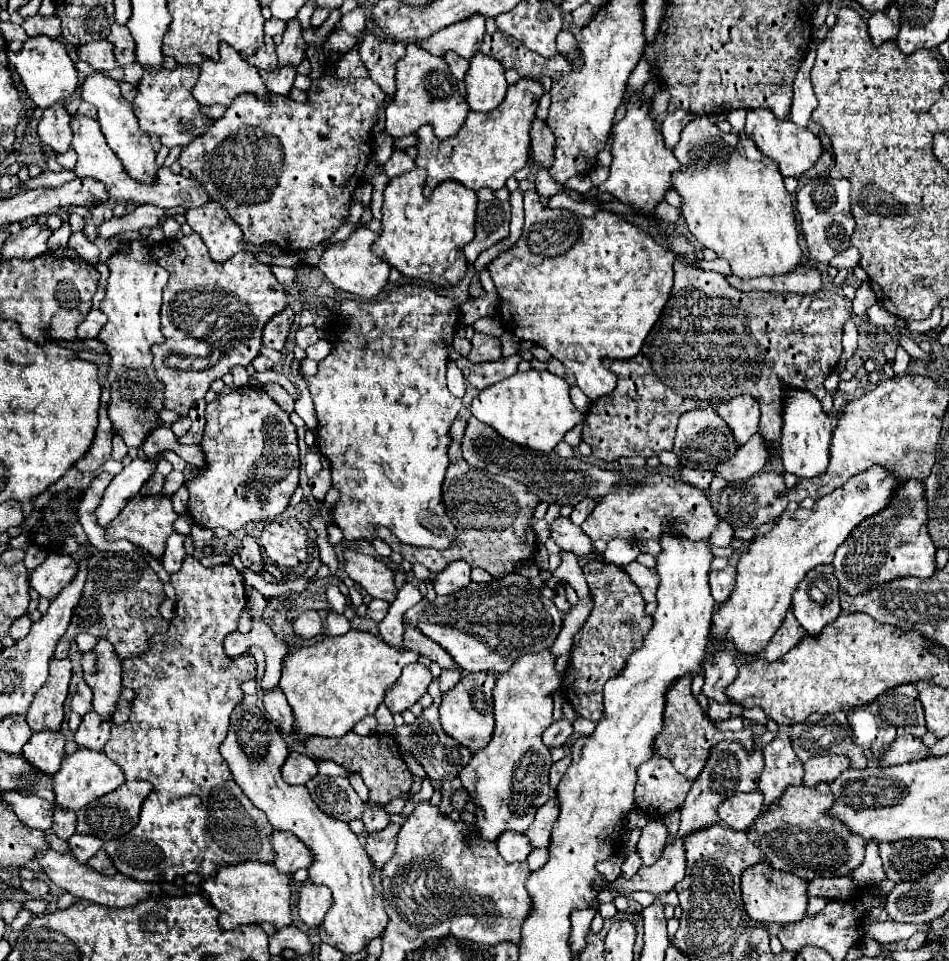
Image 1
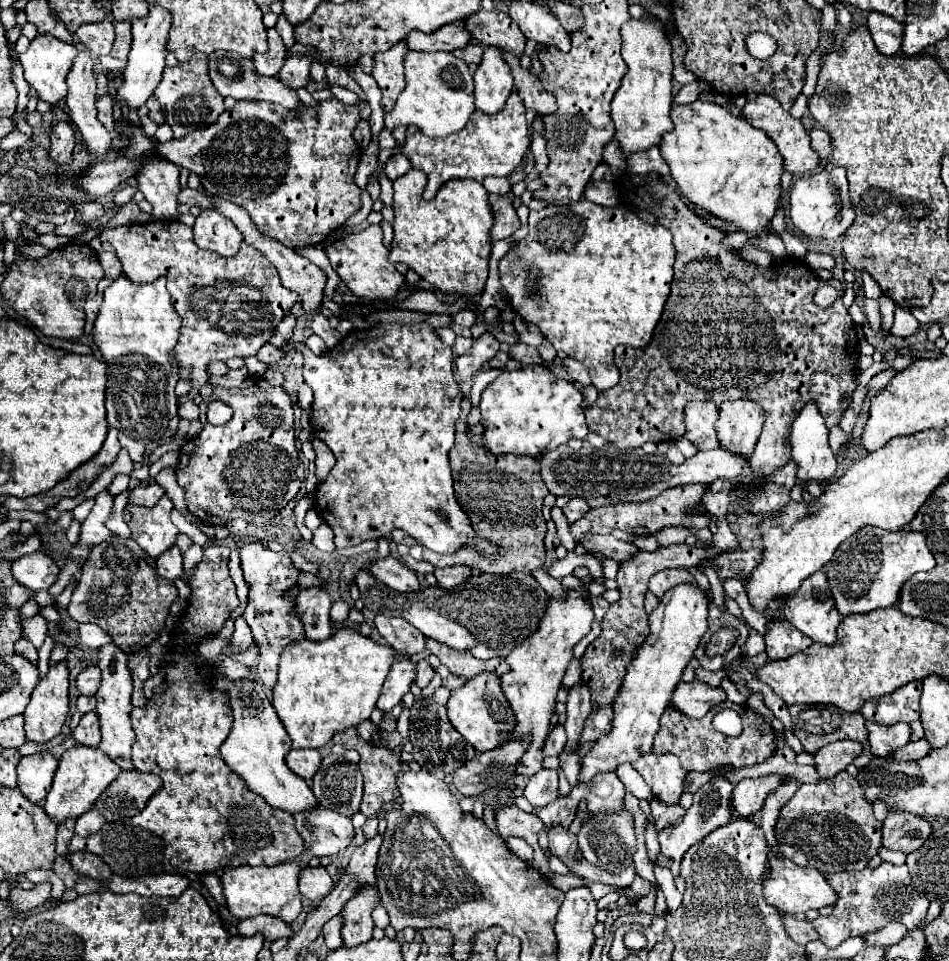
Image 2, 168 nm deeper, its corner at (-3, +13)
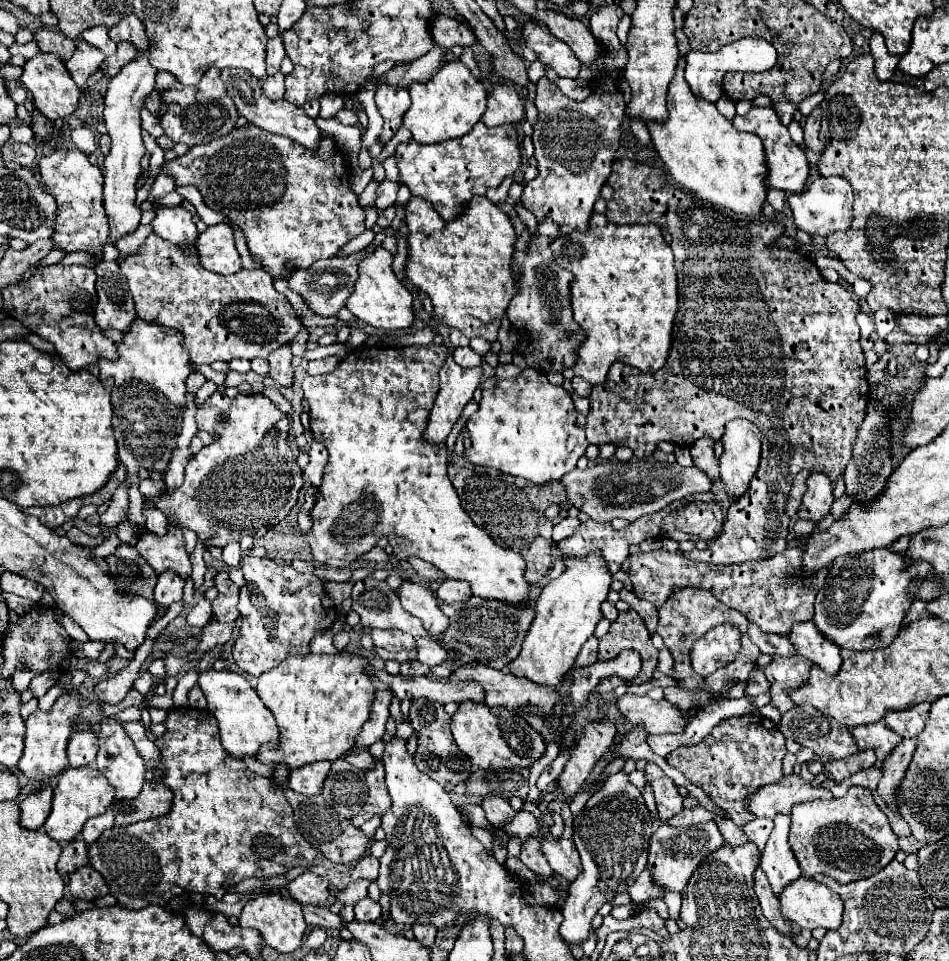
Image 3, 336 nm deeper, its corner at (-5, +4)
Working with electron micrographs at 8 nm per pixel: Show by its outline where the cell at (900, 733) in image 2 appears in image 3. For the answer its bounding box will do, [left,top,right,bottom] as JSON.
[850,721,900,763]

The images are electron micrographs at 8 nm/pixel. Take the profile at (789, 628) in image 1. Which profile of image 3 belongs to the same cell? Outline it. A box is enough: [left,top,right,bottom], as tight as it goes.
[764,657,812,713]

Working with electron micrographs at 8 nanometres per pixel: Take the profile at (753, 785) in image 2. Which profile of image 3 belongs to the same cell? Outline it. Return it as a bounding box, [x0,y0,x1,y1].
[750,775,834,817]

